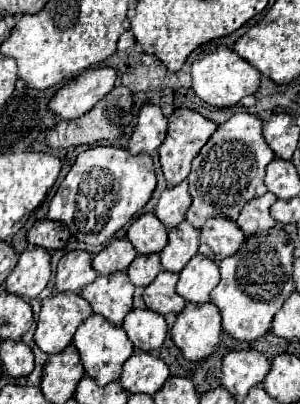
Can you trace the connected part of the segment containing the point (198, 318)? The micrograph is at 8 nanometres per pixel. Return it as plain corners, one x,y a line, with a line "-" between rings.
188,304
170,328
174,344
188,362
204,362
218,348
222,338
220,310
212,304

